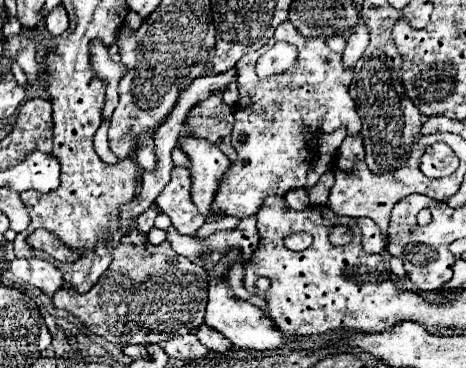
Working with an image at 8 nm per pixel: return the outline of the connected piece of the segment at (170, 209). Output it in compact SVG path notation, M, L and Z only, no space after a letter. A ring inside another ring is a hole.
M174 168L170 184L160 192L156 204L164 214L170 216L178 234L196 236L204 218L196 210L190 196L190 172L186 168Z

